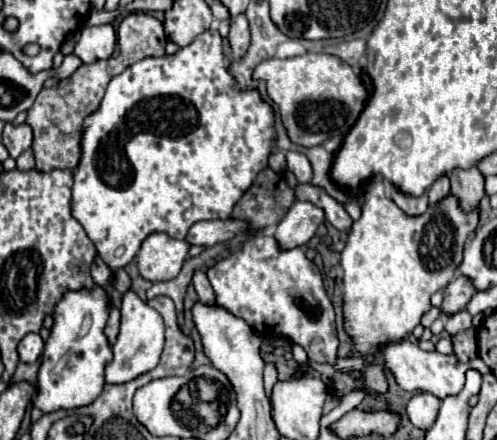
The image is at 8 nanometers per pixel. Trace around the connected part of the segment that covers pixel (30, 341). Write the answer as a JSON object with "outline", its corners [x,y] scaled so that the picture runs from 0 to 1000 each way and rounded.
{"outline":[[[58,757],[50,761],[38,784],[34,784],[34,798],[38,798],[38,820],[46,825],[70,825],[82,807],[82,789],[87,789],[87,770],[78,757]]]}

